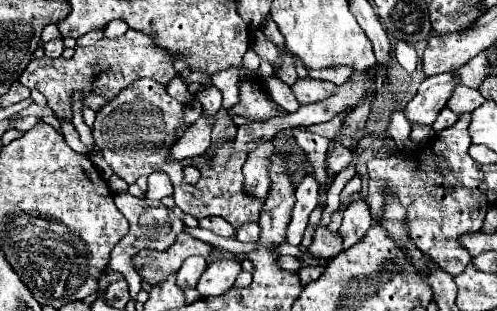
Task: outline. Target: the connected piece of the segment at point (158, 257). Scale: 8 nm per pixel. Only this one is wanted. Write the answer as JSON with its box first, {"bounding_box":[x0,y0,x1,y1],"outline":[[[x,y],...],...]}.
{"bounding_box":[134,232,212,284],"outline":[[[182,232],[176,240],[174,246],[170,246],[166,252],[156,252],[156,250],[142,250],[136,258],[134,264],[140,272],[140,276],[148,284],[158,284],[164,280],[168,274],[176,272],[188,256],[204,256],[208,258],[212,254],[212,248],[190,234]]]}

